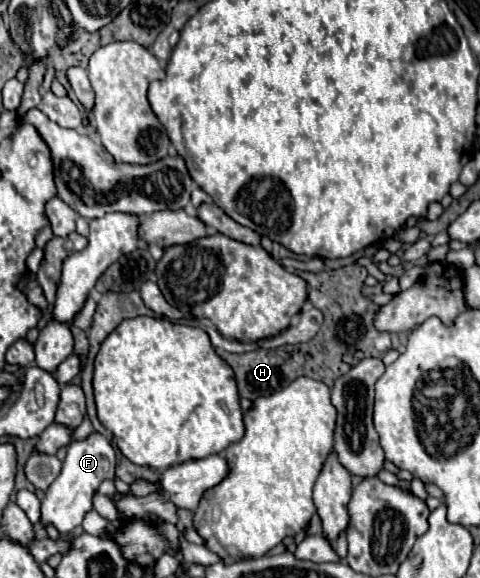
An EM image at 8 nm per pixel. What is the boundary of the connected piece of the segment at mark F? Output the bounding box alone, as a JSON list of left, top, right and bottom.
[41,432,115,534]

